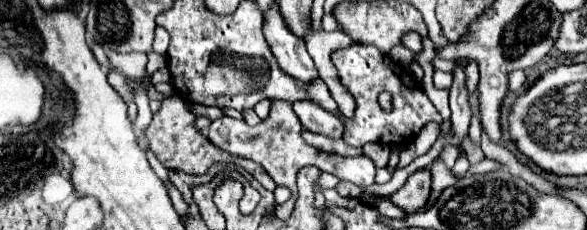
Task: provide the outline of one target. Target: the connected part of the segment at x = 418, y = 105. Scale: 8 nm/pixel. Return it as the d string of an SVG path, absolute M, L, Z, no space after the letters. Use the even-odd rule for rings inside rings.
M353 43L351 47L335 51L331 55L331 61L337 67L337 77L339 77L341 85L353 95L353 99L357 103L353 119L347 119L337 111L337 115L345 121L343 139L347 145L363 147L365 143L371 143L371 141L381 143L381 145L389 145L389 143L399 145L403 141L417 137L417 133L421 131L421 127L425 123L429 123L429 121L441 123L441 115L435 109L435 105L429 101L425 91L409 77L409 73L401 65L391 61L391 57L363 57L361 43ZM381 91L389 91L393 95L391 113L383 111L377 103L377 95ZM385 133L391 133L391 137L395 137L395 139L385 139Z

